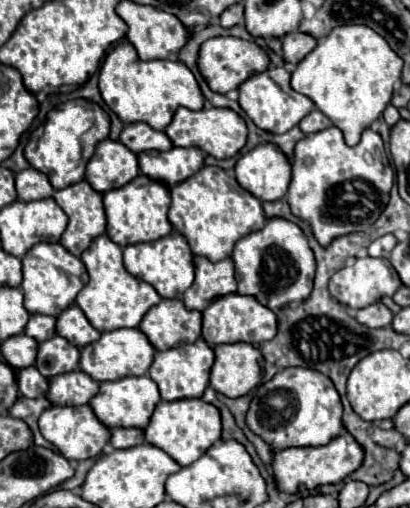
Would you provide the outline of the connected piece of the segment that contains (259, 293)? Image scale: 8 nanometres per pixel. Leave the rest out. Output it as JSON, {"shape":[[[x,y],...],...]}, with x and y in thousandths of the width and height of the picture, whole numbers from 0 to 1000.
{"shape":[[[661,427],[641,451],[583,470],[563,510],[573,518],[573,545],[583,557],[578,577],[617,581],[656,608],[676,608],[715,593],[739,593],[763,569],[768,502],[754,490],[744,459],[715,435],[690,427]]]}

